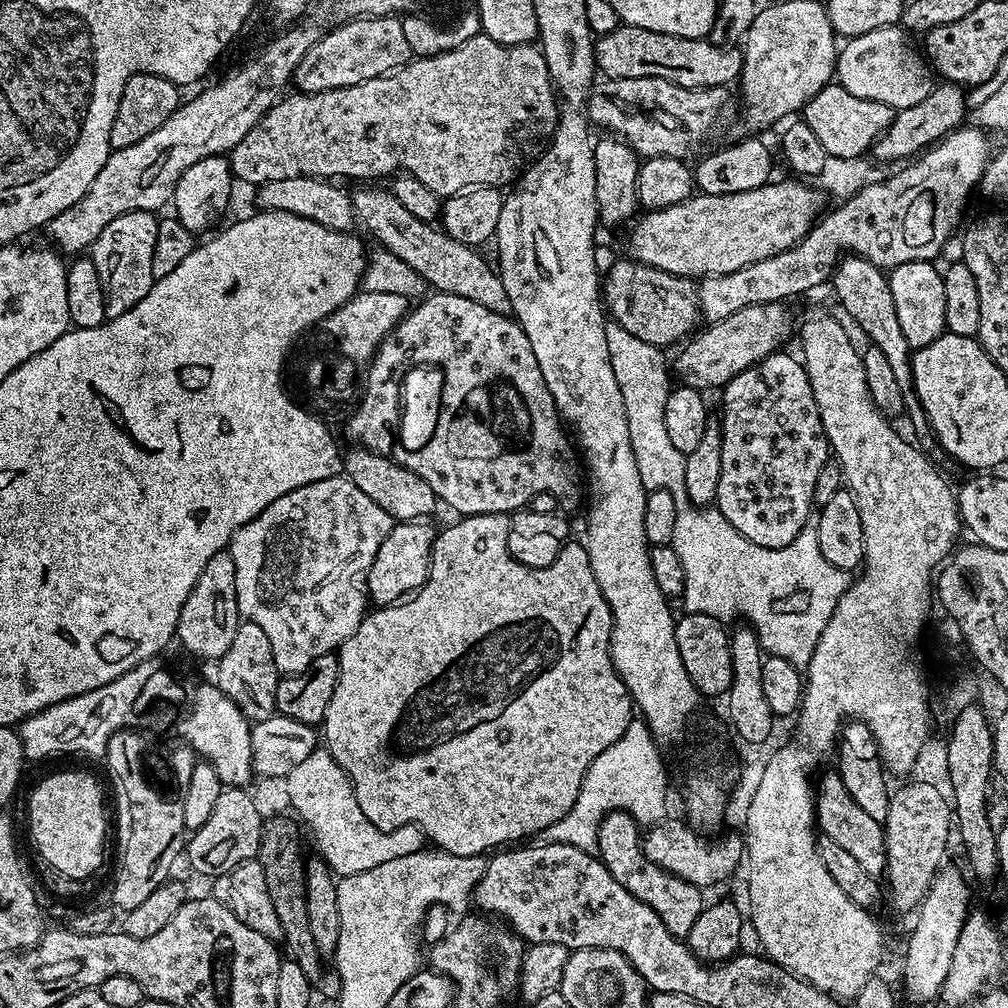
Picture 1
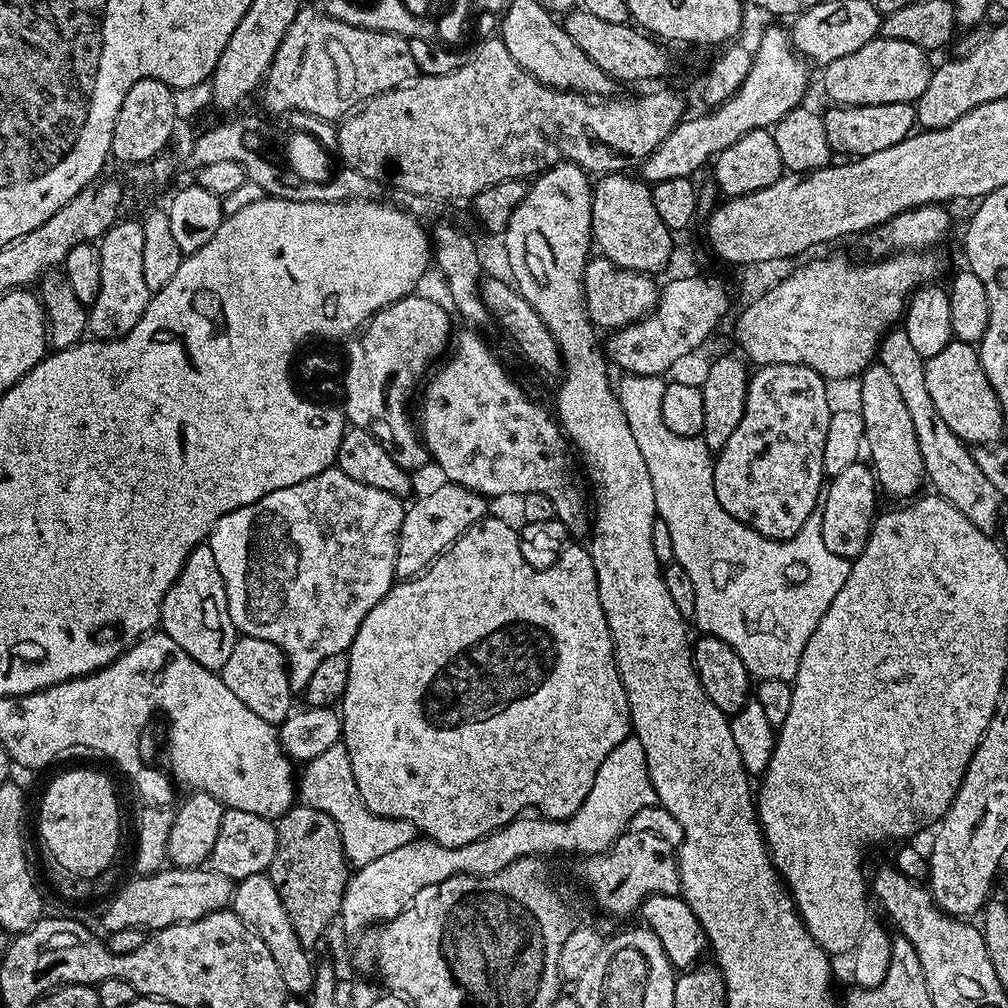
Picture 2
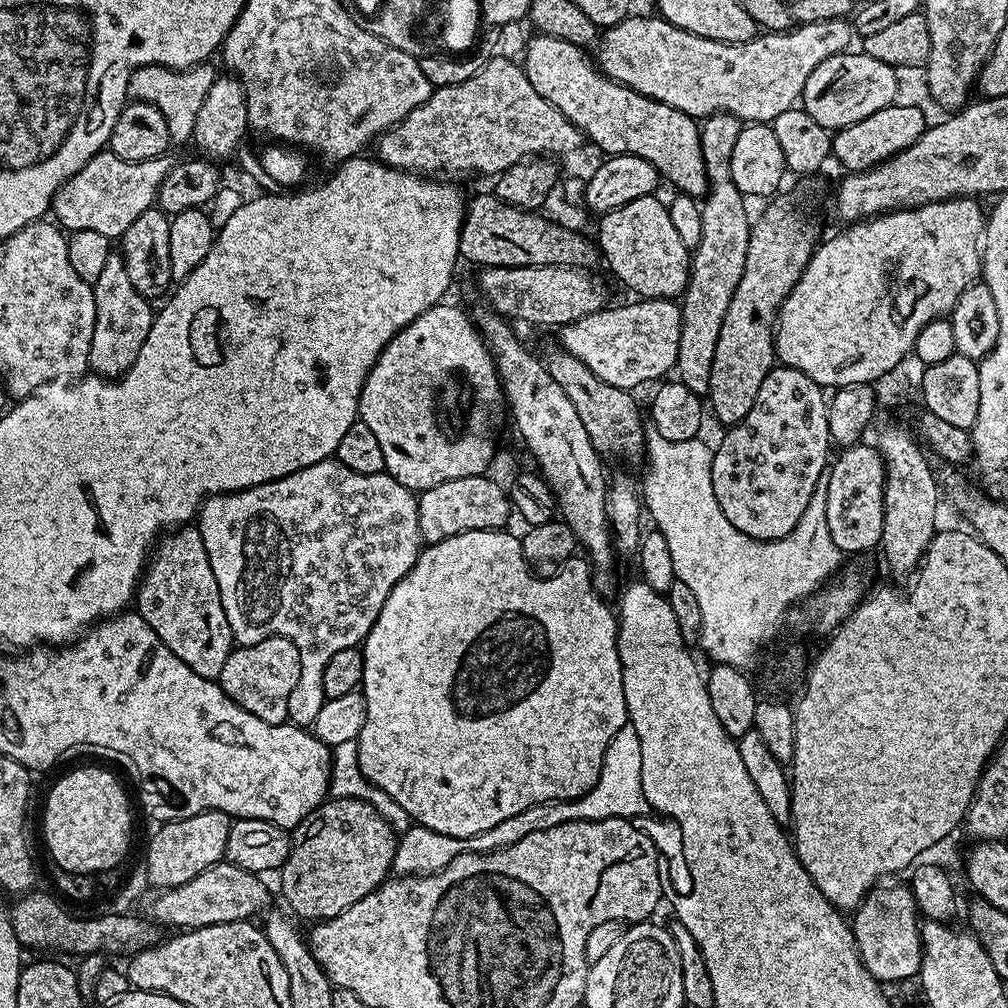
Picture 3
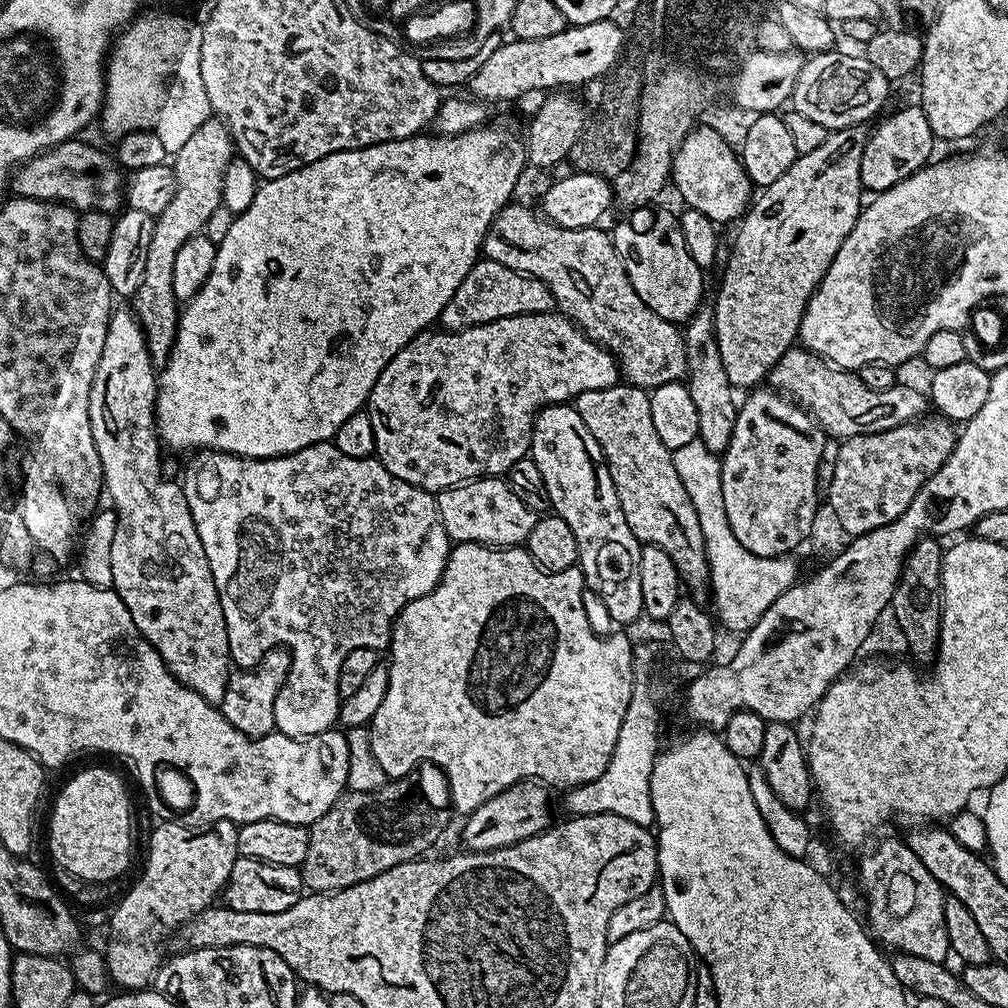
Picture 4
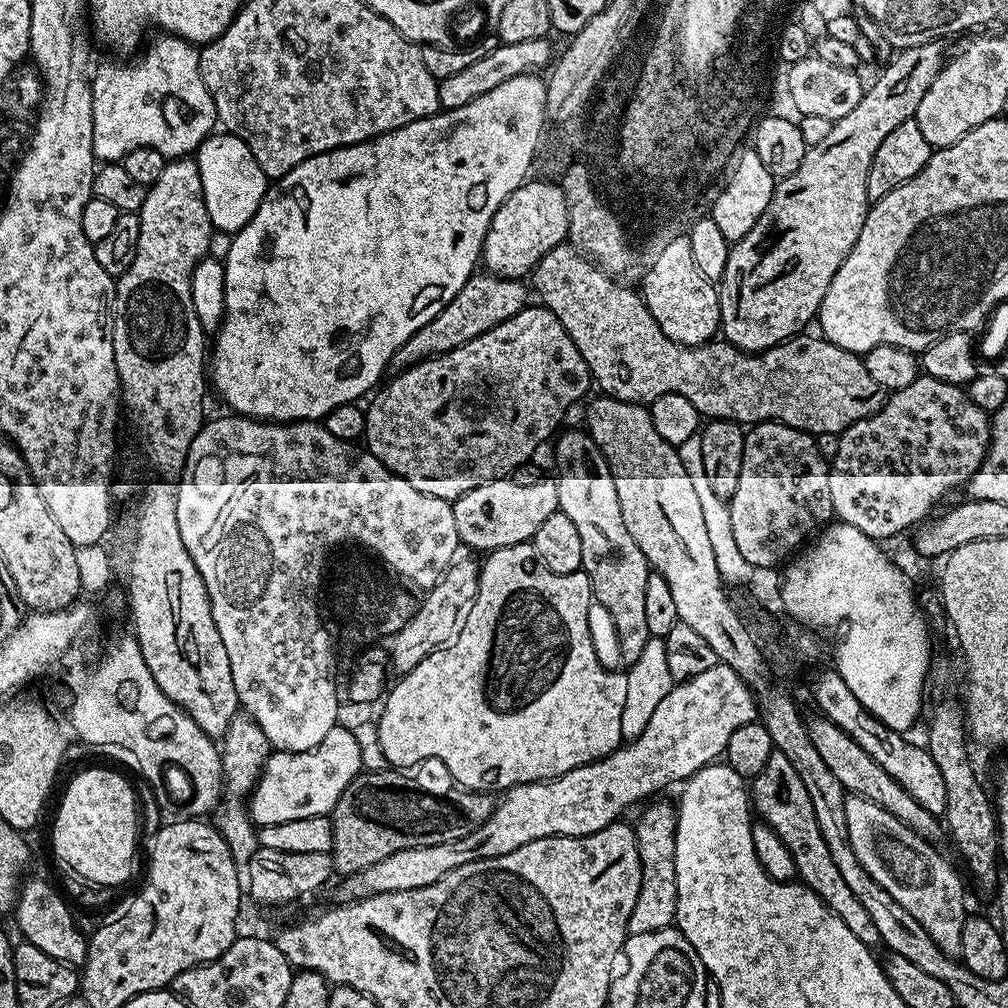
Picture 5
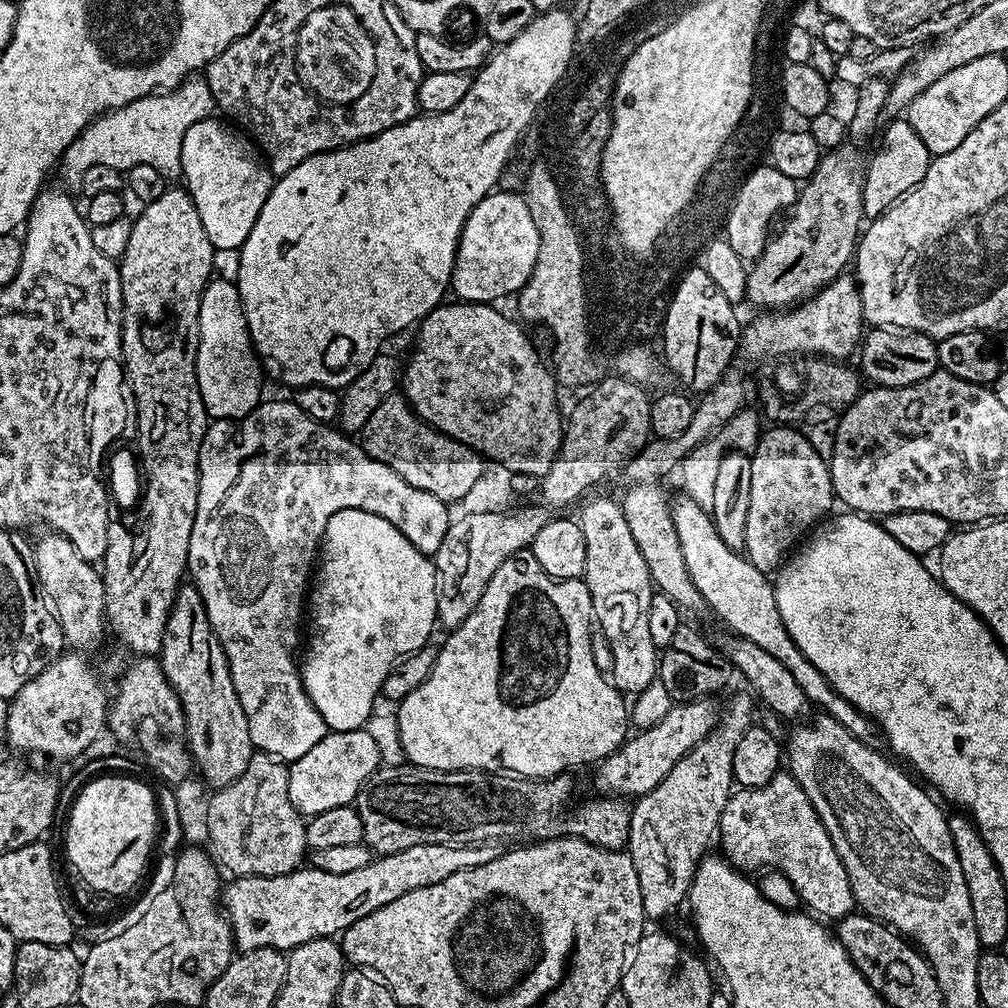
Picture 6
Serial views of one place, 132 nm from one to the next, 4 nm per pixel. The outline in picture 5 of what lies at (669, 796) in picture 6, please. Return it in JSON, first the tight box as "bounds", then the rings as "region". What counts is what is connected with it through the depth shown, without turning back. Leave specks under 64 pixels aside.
{"bounds":[630,803,677,934],"region":[[[649,803],[644,814],[635,821],[636,845],[642,863],[642,886],[630,914],[630,934],[653,933],[673,925],[677,908],[677,876],[674,874],[674,842],[676,841],[676,810],[670,803]]]}

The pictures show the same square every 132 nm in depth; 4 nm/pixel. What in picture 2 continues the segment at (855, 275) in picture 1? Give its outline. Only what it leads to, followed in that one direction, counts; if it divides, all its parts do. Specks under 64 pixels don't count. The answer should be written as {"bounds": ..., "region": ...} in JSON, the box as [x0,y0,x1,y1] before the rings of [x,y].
{"bounds":[878,326,1000,533],"region":[[[896,326],[885,332],[880,340],[878,363],[890,370],[896,387],[902,394],[902,402],[906,402],[906,410],[914,425],[914,435],[918,438],[918,450],[922,450],[927,483],[936,487],[933,488],[935,495],[949,500],[959,512],[970,518],[974,526],[991,533],[992,527],[1000,520],[1000,494],[974,462],[969,445],[956,437],[954,430],[946,426],[942,414],[938,414],[934,401],[930,399],[930,389],[926,387],[926,361],[922,354],[916,352],[903,327]]]}

